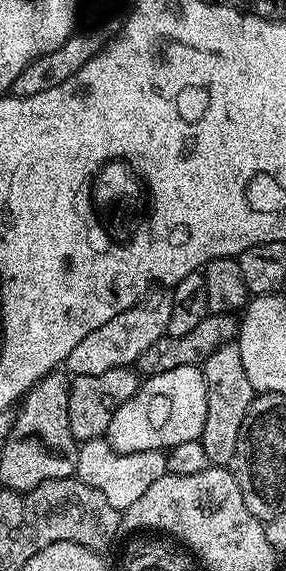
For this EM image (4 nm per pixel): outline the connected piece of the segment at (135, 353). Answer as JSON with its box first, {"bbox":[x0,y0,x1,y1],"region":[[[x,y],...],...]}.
{"bbox":[64,290,171,376],"region":[[[150,290],[140,300],[123,314],[115,314],[111,322],[103,322],[99,330],[91,330],[75,350],[65,359],[64,367],[73,376],[86,376],[87,374],[104,374],[107,370],[116,368],[127,368],[136,365],[143,350],[147,346],[159,342],[161,336],[167,333],[167,321],[171,319],[171,295],[165,290]]]}

